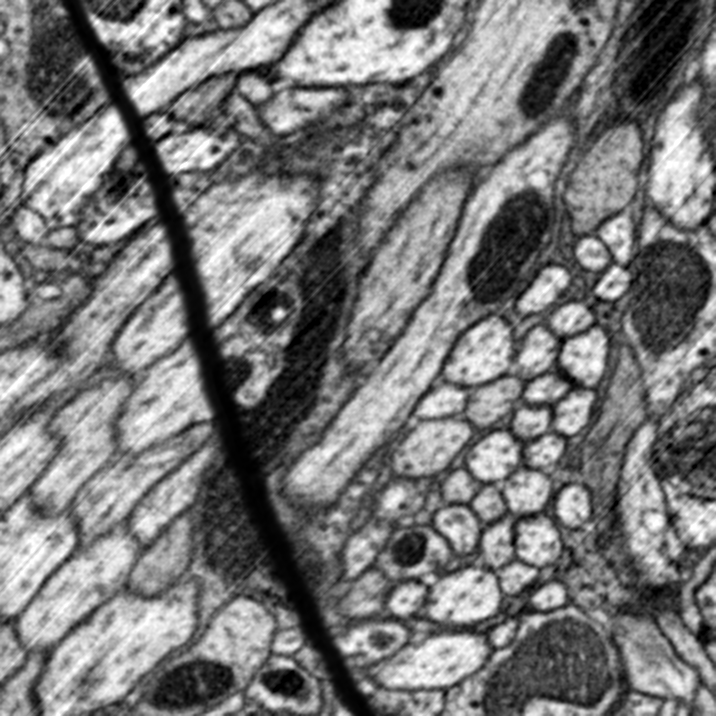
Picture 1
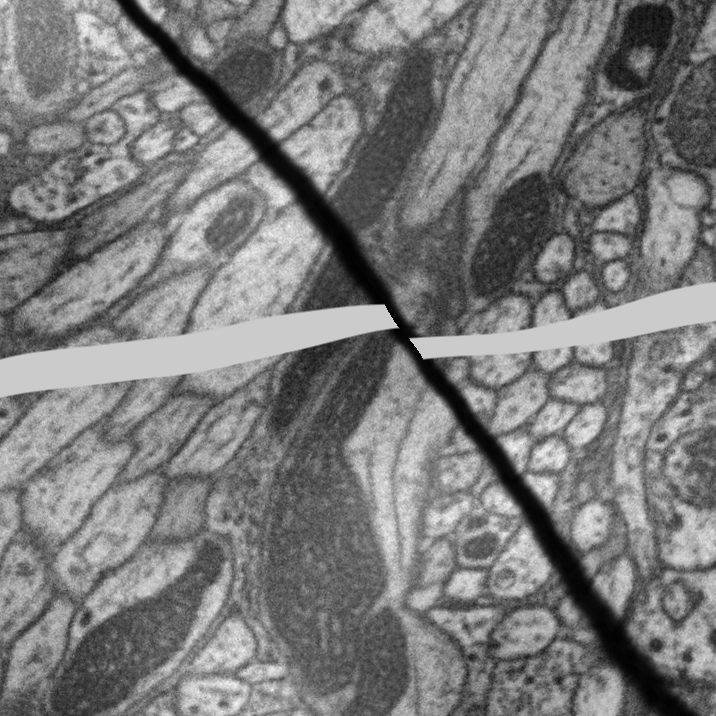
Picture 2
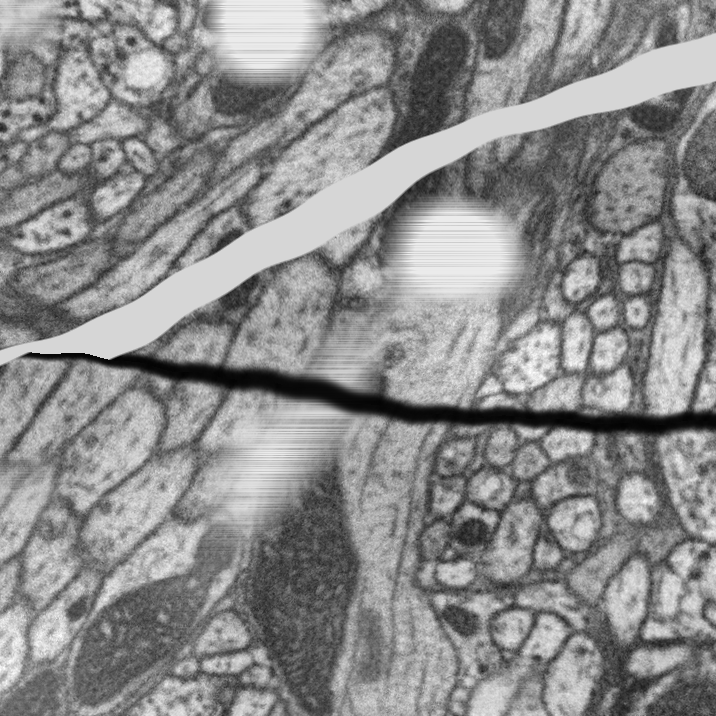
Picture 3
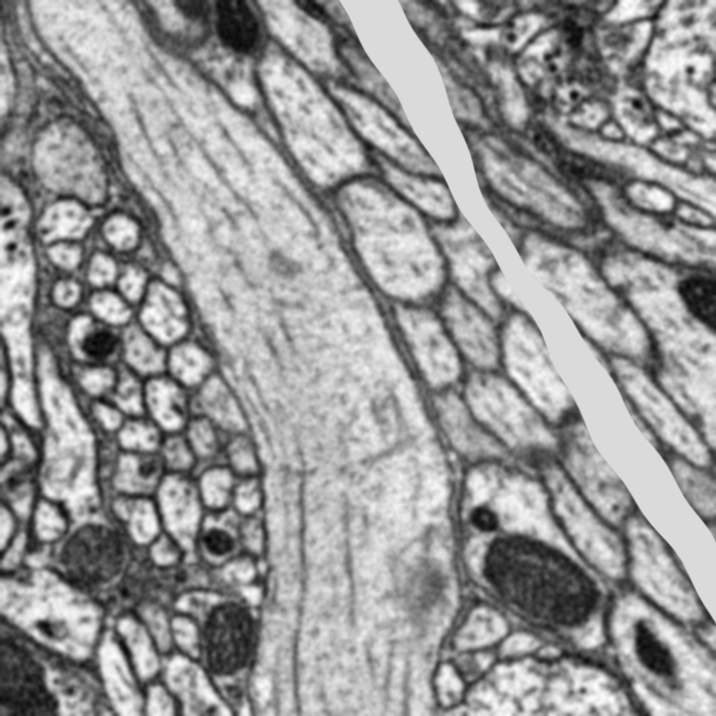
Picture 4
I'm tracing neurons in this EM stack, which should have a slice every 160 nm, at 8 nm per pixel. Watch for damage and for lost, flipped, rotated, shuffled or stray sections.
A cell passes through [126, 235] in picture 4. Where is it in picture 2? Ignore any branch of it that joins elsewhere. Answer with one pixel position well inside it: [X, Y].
[554, 261]

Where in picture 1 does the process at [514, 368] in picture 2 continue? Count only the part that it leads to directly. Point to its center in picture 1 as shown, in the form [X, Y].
[483, 353]

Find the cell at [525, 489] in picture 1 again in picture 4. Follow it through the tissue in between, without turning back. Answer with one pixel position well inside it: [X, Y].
[137, 436]

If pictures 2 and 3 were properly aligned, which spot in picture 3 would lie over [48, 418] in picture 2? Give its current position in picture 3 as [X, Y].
[51, 422]

